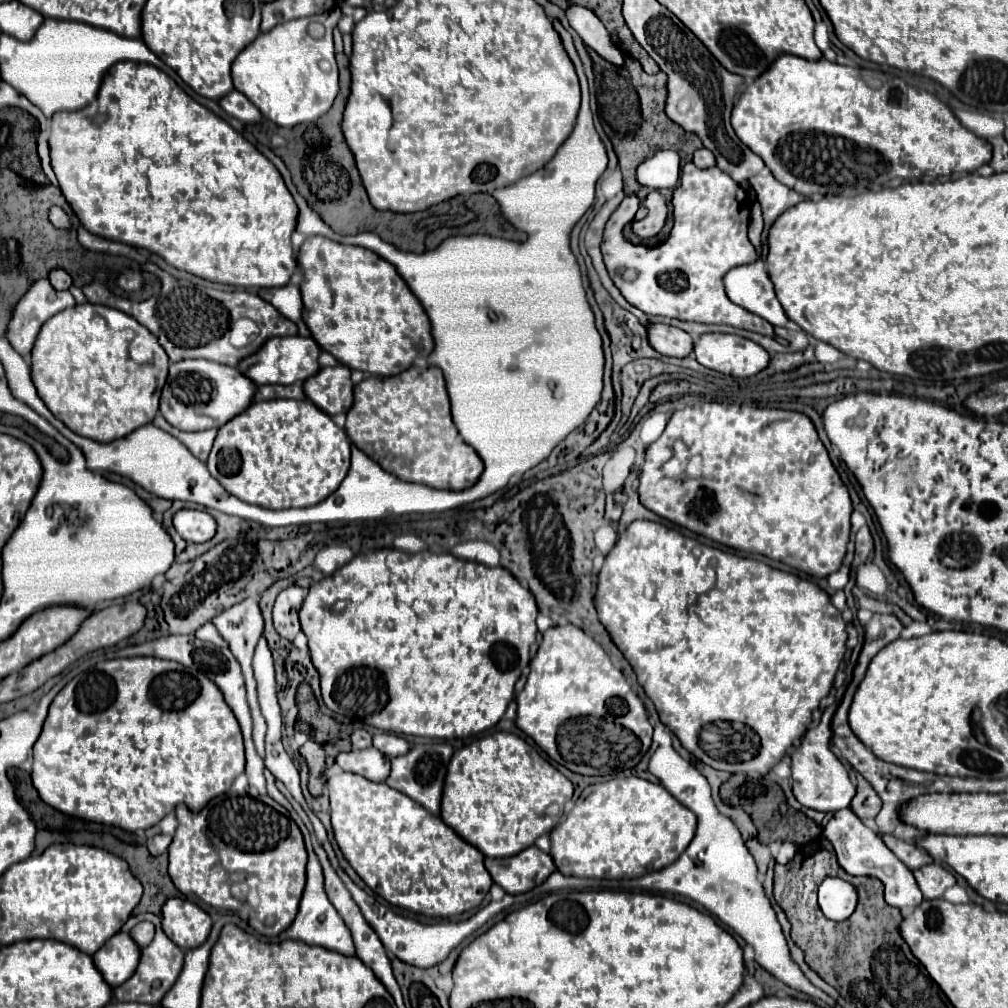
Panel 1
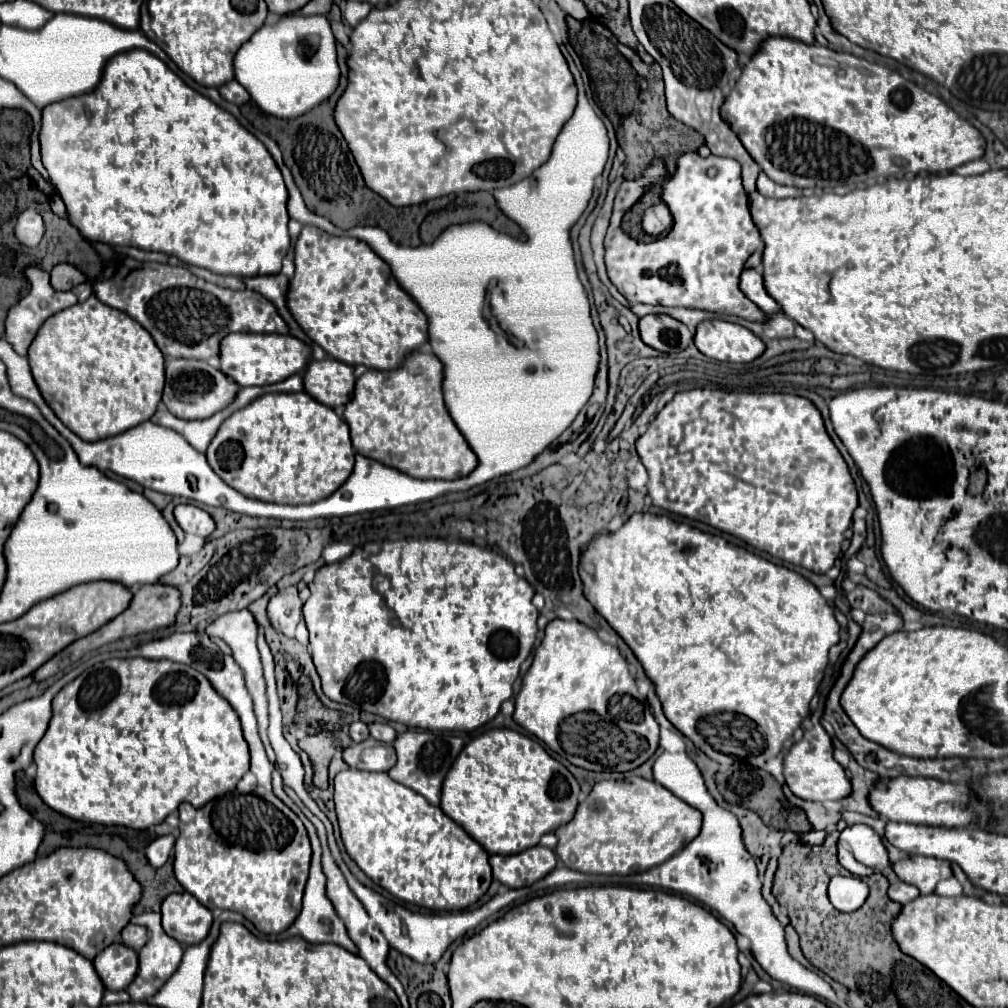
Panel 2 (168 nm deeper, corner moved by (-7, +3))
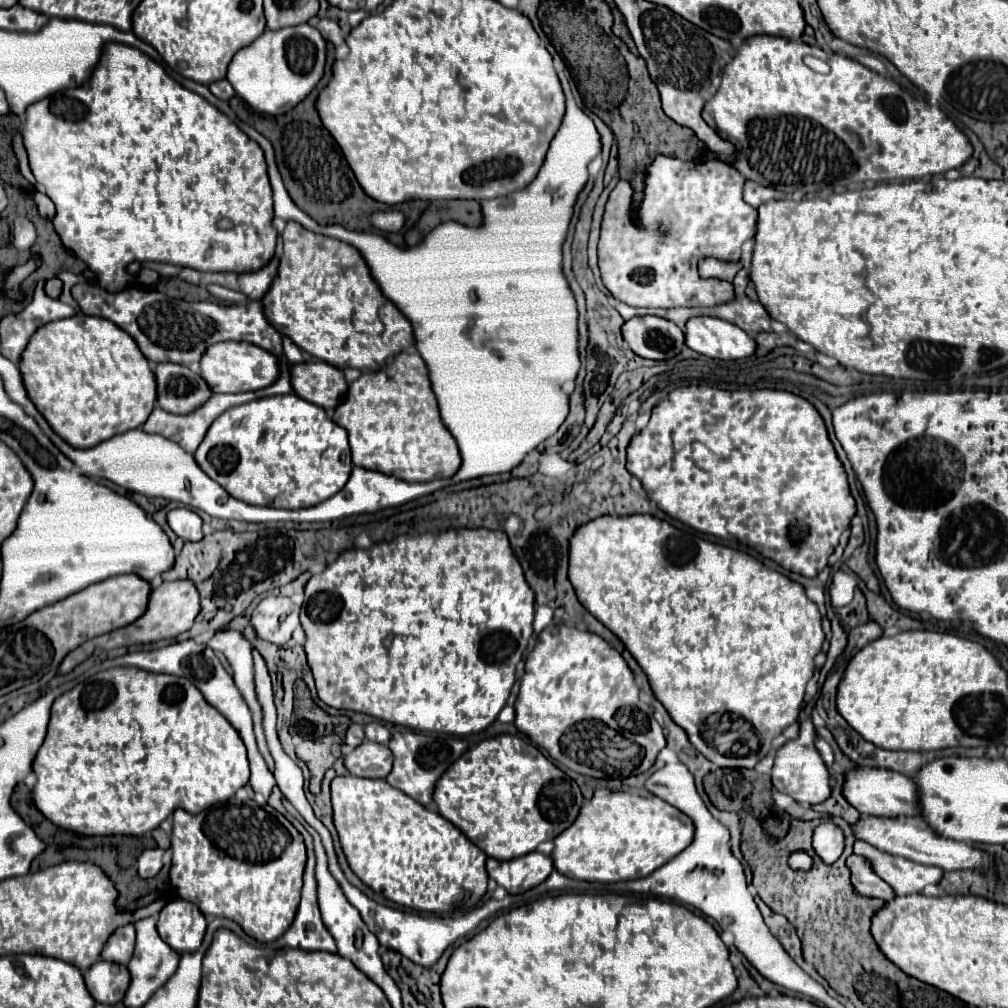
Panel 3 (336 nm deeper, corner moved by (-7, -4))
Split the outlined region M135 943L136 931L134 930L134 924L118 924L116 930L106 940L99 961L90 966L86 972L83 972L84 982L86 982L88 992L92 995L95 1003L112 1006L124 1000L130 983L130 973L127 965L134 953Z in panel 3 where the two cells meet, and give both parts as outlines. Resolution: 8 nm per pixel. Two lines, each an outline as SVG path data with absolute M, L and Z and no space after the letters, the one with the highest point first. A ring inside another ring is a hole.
M118 924L110 938L106 940L101 950L100 959L109 963L119 963L127 966L130 961L136 943L136 931L134 924Z
M101 959L83 972L83 977L94 1002L109 1006L124 1000L130 983L127 966Z

